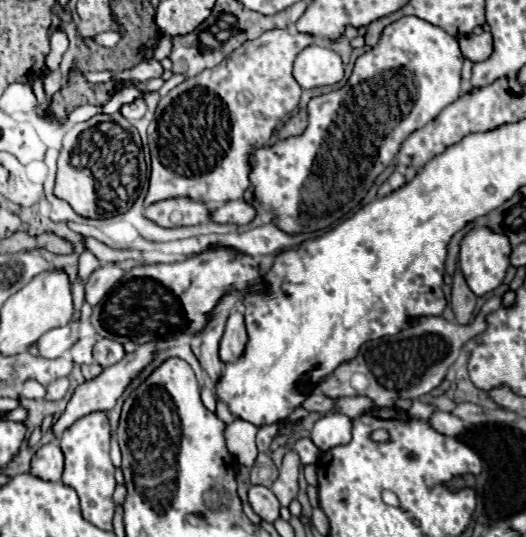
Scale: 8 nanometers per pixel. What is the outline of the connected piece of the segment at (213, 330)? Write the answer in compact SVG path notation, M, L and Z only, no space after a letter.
M238 293L224 295L220 299L220 303L216 305L216 309L212 311L212 317L210 317L210 323L206 325L206 329L192 337L192 351L198 357L202 369L208 373L208 377L214 385L216 385L216 379L220 379L220 375L222 375L222 361L218 357L218 343L222 339L228 313L234 307L238 297L240 297Z

